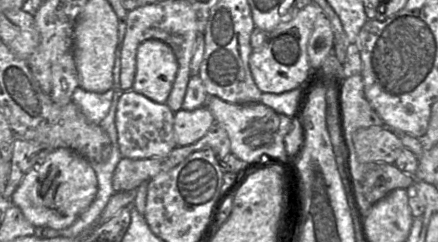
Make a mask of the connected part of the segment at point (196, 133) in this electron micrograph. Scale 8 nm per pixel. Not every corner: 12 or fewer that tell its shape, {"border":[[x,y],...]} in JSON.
{"border":[[204,105],[174,114],[177,146],[194,144],[215,123]]}

